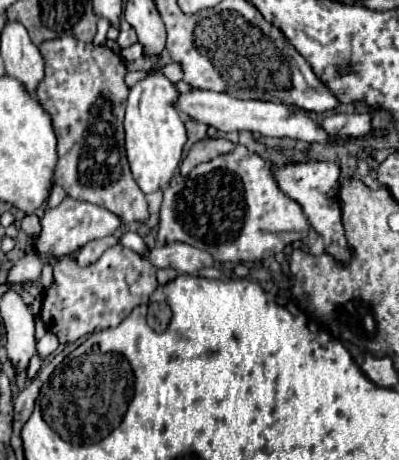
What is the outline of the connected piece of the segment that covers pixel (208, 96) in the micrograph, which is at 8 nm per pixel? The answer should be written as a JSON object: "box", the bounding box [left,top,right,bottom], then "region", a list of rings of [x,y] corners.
{"box":[178,90,342,144],"region":[[[212,90],[180,92],[178,110],[206,126],[218,128],[220,132],[248,130],[248,132],[260,132],[262,136],[288,136],[292,140],[304,140],[304,142],[320,142],[320,144],[342,142],[342,140],[330,140],[328,134],[322,128],[318,128],[316,120],[312,120],[302,110],[292,110],[286,104],[274,104],[262,100],[236,100],[226,92],[212,92]]]}

